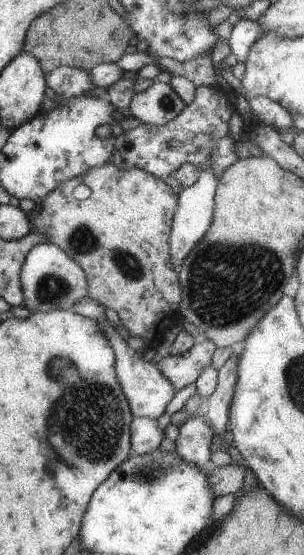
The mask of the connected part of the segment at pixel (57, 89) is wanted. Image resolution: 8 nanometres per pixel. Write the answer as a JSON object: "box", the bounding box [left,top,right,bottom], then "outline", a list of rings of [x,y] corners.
{"box":[44,66,93,98],"outline":[[[59,66],[44,76],[44,82],[49,89],[61,98],[79,97],[87,94],[93,87],[86,70]]]}

